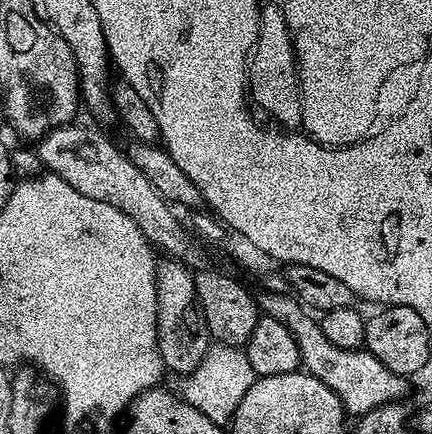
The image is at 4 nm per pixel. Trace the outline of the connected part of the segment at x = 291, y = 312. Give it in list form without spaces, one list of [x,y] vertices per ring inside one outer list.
[[[265,291],[264,294],[261,296],[258,296],[258,308],[260,309],[260,312],[262,314],[269,315],[271,317],[275,317],[276,320],[283,321],[285,325],[287,325],[287,329],[291,330],[292,336],[295,337],[296,344],[299,345],[299,351],[300,351],[300,359],[302,368],[308,373],[316,377],[317,380],[323,381],[325,385],[327,385],[328,388],[331,388],[332,391],[340,397],[341,404],[344,405],[346,412],[354,417],[360,417],[362,415],[365,415],[367,412],[369,412],[373,408],[377,408],[383,404],[389,404],[389,403],[396,403],[400,402],[401,400],[404,400],[406,397],[406,393],[409,389],[407,383],[408,380],[399,374],[391,373],[389,369],[381,361],[379,361],[378,358],[376,358],[373,354],[371,354],[367,349],[359,349],[359,350],[345,350],[340,349],[339,346],[332,345],[331,341],[327,339],[327,337],[324,336],[322,327],[320,325],[320,322],[301,304],[296,300],[294,296],[285,294],[284,292],[270,292]]]

